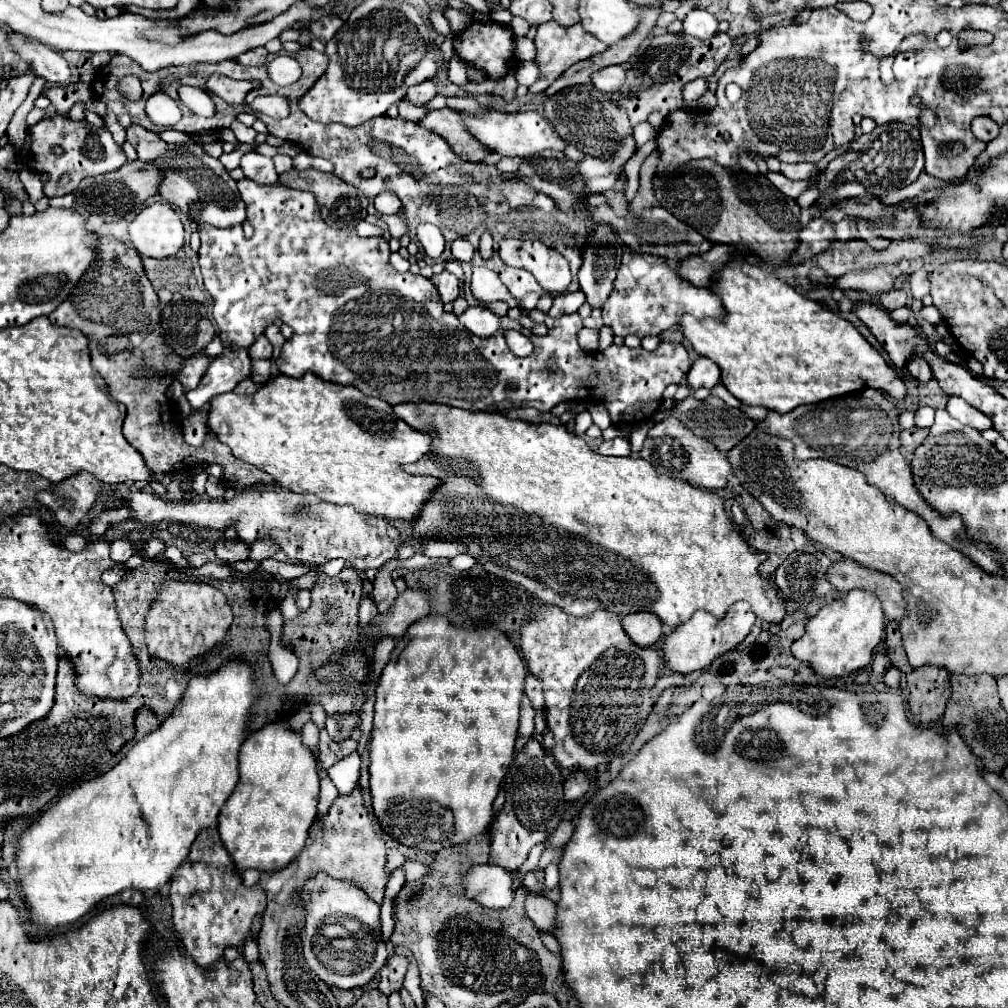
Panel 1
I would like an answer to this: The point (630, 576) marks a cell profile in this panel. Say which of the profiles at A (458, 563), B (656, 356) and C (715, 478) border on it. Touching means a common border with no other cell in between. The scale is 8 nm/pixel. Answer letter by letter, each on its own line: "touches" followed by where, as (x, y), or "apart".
A: touches (471, 556)
B: touches (449, 405)
C: touches (671, 476)

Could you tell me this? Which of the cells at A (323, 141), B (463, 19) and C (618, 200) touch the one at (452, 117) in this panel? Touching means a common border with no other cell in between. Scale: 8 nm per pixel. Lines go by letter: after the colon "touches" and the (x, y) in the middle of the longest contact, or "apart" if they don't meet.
A: touches (448, 144)
B: apart
C: apart

